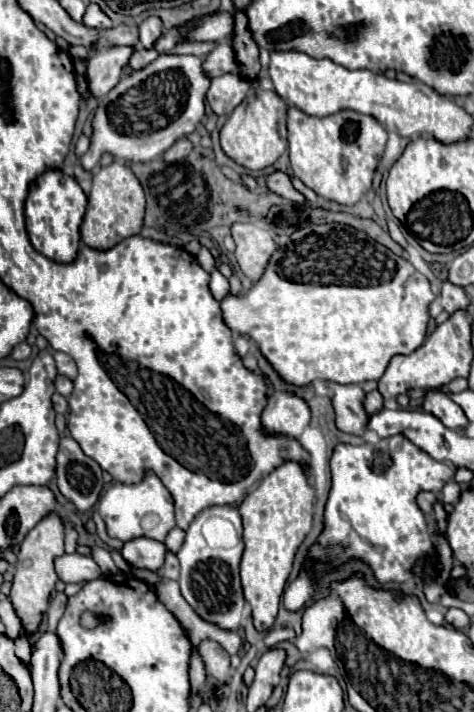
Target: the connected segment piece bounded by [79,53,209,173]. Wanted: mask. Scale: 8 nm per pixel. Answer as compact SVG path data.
M159 55L151 65L141 71L133 71L123 77L121 83L111 89L105 97L99 99L99 109L93 119L91 147L85 155L79 157L79 165L85 171L93 171L105 151L111 151L115 157L125 161L151 161L163 155L179 137L189 135L195 125L205 115L205 93L209 89L209 79L201 71L201 59L195 55Z

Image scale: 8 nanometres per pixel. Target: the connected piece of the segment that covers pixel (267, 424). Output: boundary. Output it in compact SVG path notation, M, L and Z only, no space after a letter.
M273 393L261 413L261 425L267 435L287 435L299 439L309 425L309 407L303 399L289 393Z

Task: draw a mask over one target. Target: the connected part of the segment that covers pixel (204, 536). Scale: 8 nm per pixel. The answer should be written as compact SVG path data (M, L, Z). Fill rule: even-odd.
M213 505L203 509L187 529L181 551L177 553L181 563L179 587L185 601L207 623L217 625L223 631L237 633L241 627L245 597L241 589L239 565L243 555L241 539L241 515L237 505Z

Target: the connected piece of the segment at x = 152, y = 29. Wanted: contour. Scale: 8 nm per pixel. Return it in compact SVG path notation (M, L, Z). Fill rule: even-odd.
M147 17L141 25L139 25L139 47L143 49L153 49L157 37L163 35L161 31L161 19L157 17Z

